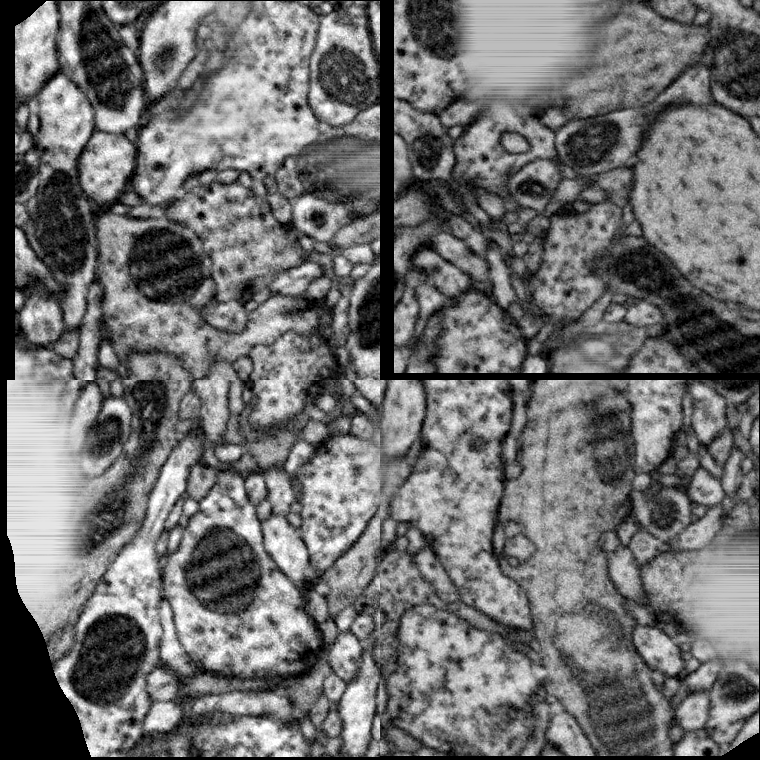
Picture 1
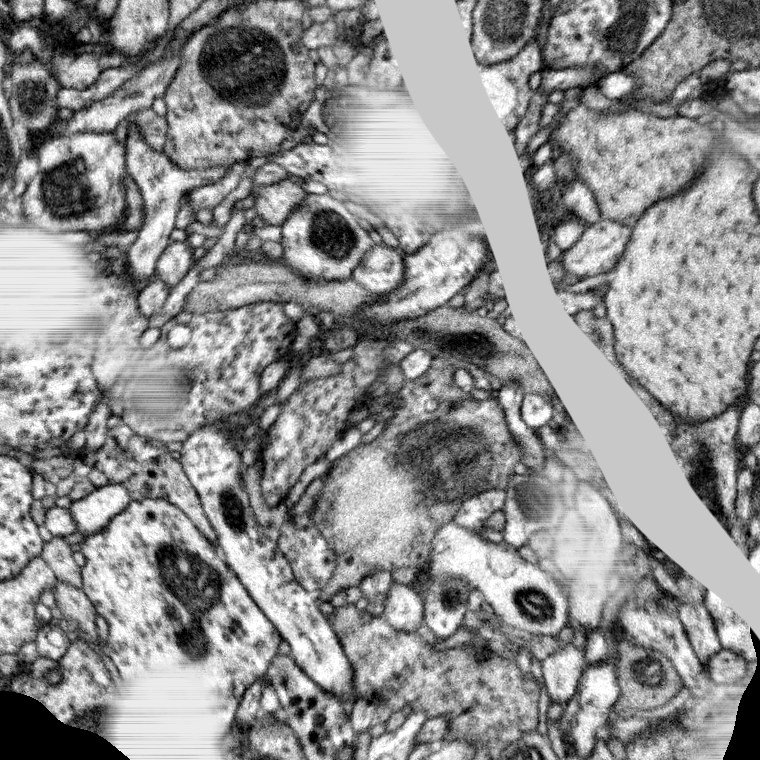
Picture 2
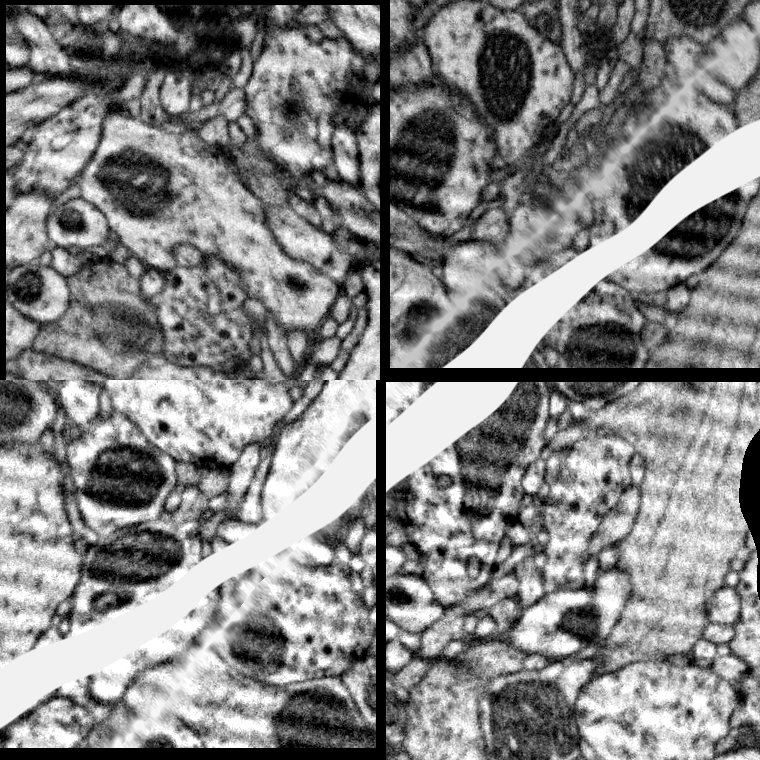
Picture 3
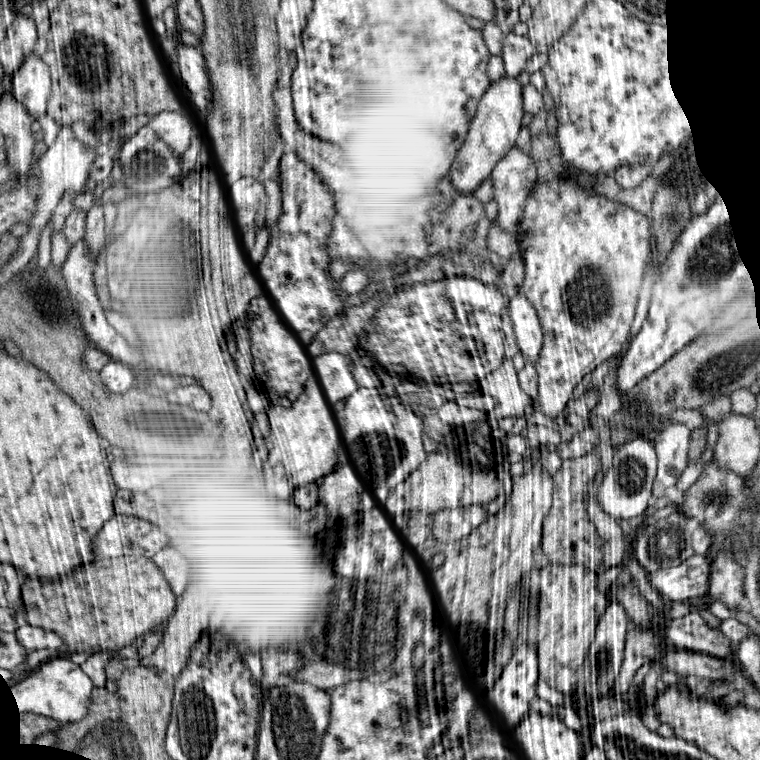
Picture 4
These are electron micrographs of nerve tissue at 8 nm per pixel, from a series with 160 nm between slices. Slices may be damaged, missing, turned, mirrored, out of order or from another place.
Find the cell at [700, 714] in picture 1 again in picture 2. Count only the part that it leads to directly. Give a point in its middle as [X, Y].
[388, 753]

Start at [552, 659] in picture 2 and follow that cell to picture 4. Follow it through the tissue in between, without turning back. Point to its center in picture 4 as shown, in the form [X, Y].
[30, 82]

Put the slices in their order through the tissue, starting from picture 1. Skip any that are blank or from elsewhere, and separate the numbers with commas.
1, 4, 2, 3

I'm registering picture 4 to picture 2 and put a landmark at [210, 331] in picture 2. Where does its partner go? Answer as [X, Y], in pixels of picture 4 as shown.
[446, 367]

